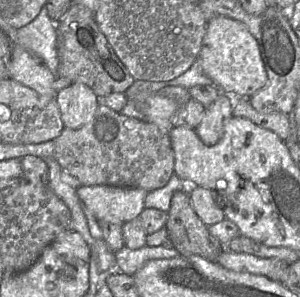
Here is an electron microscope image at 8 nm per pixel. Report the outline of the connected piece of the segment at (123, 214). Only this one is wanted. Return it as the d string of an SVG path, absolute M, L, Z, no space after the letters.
M106 185L80 186L76 193L98 221L126 223L137 218L144 210L148 192L141 188Z

